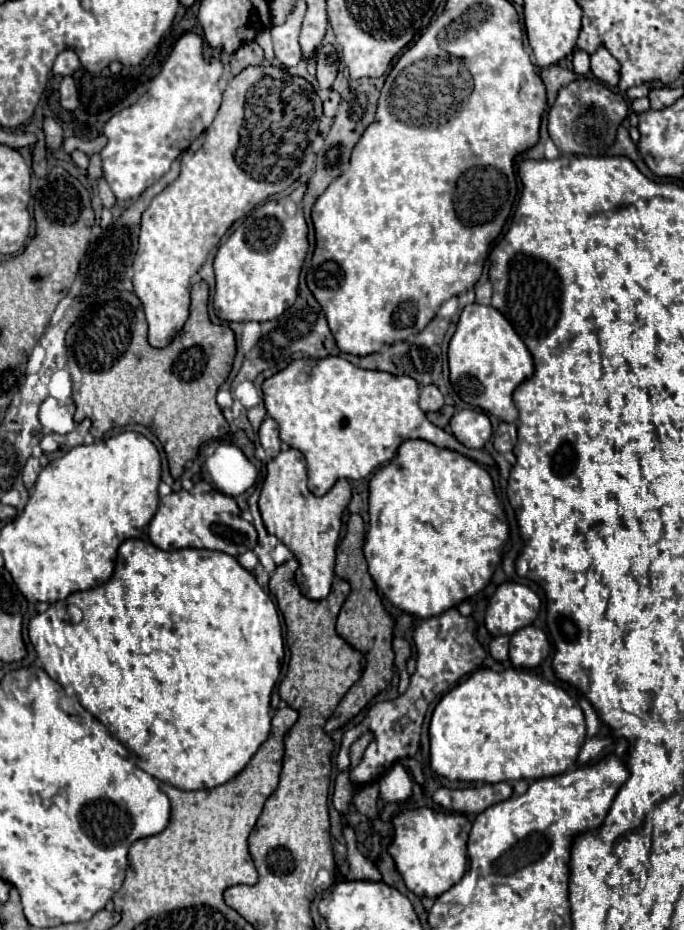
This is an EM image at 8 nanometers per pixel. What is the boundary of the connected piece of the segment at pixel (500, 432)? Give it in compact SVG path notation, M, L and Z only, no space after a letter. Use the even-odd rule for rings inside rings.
M500 423L494 433L494 447L498 453L512 451L516 443L516 425L514 423Z

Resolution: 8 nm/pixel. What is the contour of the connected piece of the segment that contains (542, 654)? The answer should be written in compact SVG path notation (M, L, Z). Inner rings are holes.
M528 625L510 635L510 661L514 667L536 667L548 657L550 643L540 627Z

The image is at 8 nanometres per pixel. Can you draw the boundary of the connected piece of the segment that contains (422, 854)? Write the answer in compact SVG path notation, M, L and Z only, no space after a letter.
M418 807L418 809L408 809L392 817L394 825L394 837L388 845L388 855L394 859L396 871L402 875L406 887L416 893L418 897L438 897L446 889L450 889L454 883L460 881L464 869L466 869L466 839L470 833L470 821L460 815L460 813L440 813L430 807Z

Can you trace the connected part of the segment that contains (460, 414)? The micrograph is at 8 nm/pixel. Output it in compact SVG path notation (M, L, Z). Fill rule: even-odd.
M460 409L450 419L450 429L466 447L482 449L492 435L492 425L486 413L474 409Z

